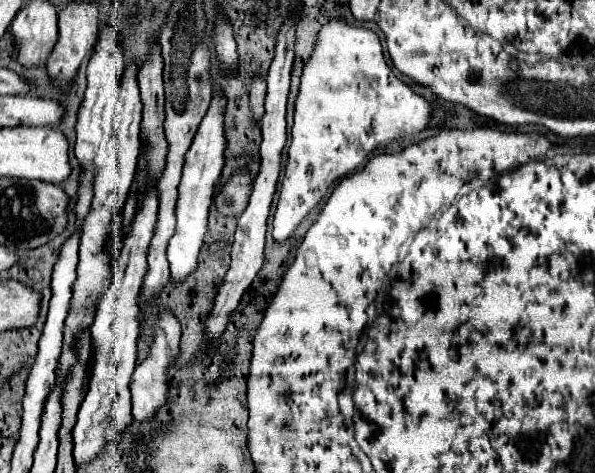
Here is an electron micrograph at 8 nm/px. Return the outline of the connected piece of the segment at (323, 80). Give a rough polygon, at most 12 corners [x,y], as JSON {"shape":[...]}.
{"shape":[[328,23],[302,73],[274,215],[330,185],[430,105],[376,33]]}

